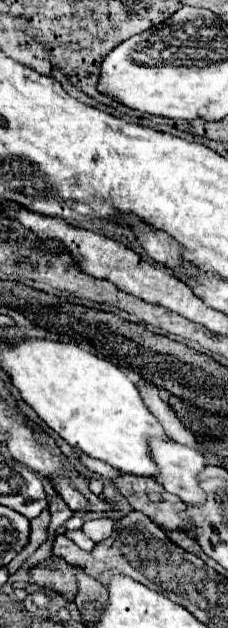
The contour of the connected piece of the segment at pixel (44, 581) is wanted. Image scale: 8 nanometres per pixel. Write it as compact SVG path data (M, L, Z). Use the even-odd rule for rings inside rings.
M49 558L37 568L31 570L31 582L37 584L43 590L57 592L65 596L67 600L73 600L77 596L77 576L73 566L69 566L61 558Z

